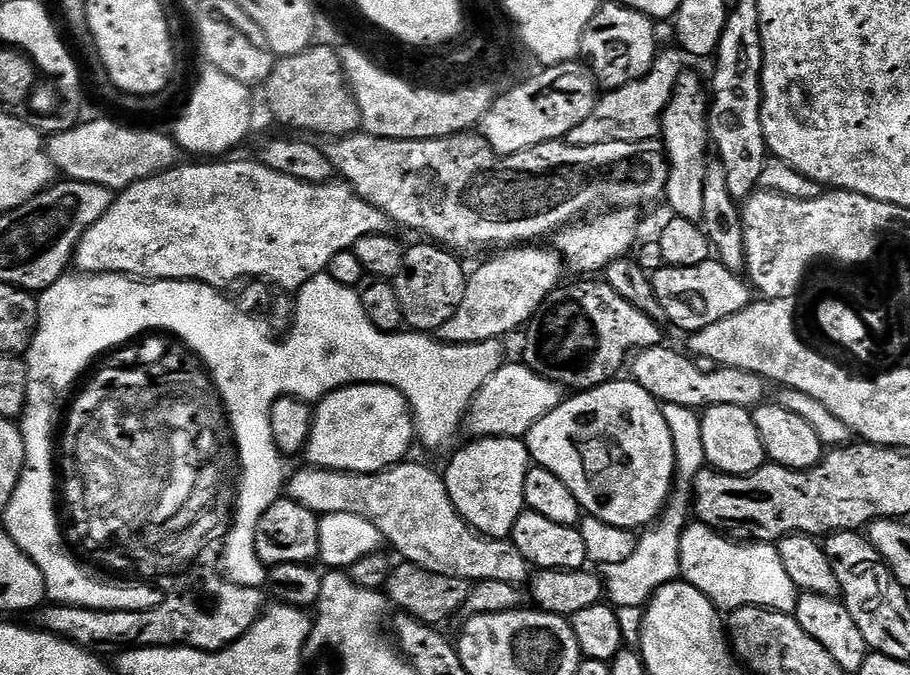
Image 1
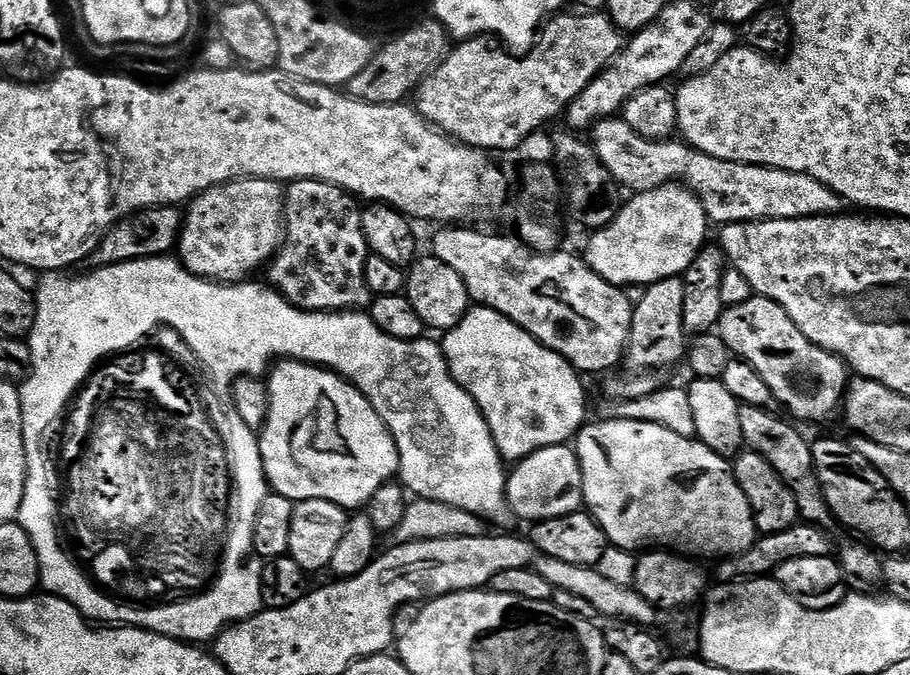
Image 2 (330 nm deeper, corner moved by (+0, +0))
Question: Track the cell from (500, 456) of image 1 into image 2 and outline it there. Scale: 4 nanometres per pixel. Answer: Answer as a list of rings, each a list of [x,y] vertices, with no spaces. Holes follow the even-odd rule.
[[[483,306],[473,307],[458,322],[458,326],[447,329],[443,333],[442,347],[444,349],[444,360],[448,364],[448,372],[455,380],[460,383],[462,390],[466,390],[474,398],[474,402],[478,406],[478,410],[486,418],[486,422],[490,426],[490,434],[496,443],[496,449],[500,451],[500,456],[505,462],[515,462],[523,459],[529,452],[537,452],[540,448],[550,446],[554,442],[568,442],[582,428],[586,422],[584,417],[584,384],[581,373],[573,368],[572,363],[566,358],[562,358],[554,350],[550,350],[542,342],[534,339],[529,332],[522,330],[510,318],[506,318],[502,314],[498,314],[493,308]]]

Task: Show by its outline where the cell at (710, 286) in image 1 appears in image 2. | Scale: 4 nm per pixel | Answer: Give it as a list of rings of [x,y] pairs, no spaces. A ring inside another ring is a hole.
[[[754,294],[741,304],[725,307],[720,313],[718,331],[733,357],[744,360],[762,374],[762,382],[770,386],[777,405],[785,408],[783,411],[789,417],[820,424],[835,412],[837,415],[850,383],[845,361],[810,342],[778,302]]]

